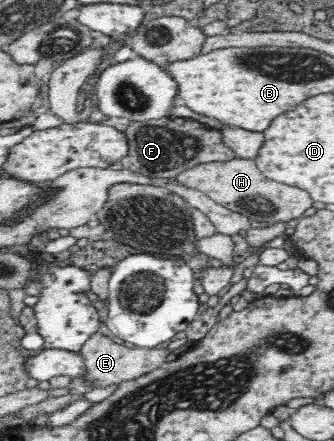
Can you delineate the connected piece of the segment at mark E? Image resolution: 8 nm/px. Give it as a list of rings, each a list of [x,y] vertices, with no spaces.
[[[97,329],[80,348],[84,360],[84,373],[70,377],[68,384],[69,394],[84,395],[95,388],[107,388],[129,380],[135,380],[143,376],[165,362],[168,355],[167,349],[144,349],[141,347],[129,346],[128,344],[115,343],[109,336]]]

